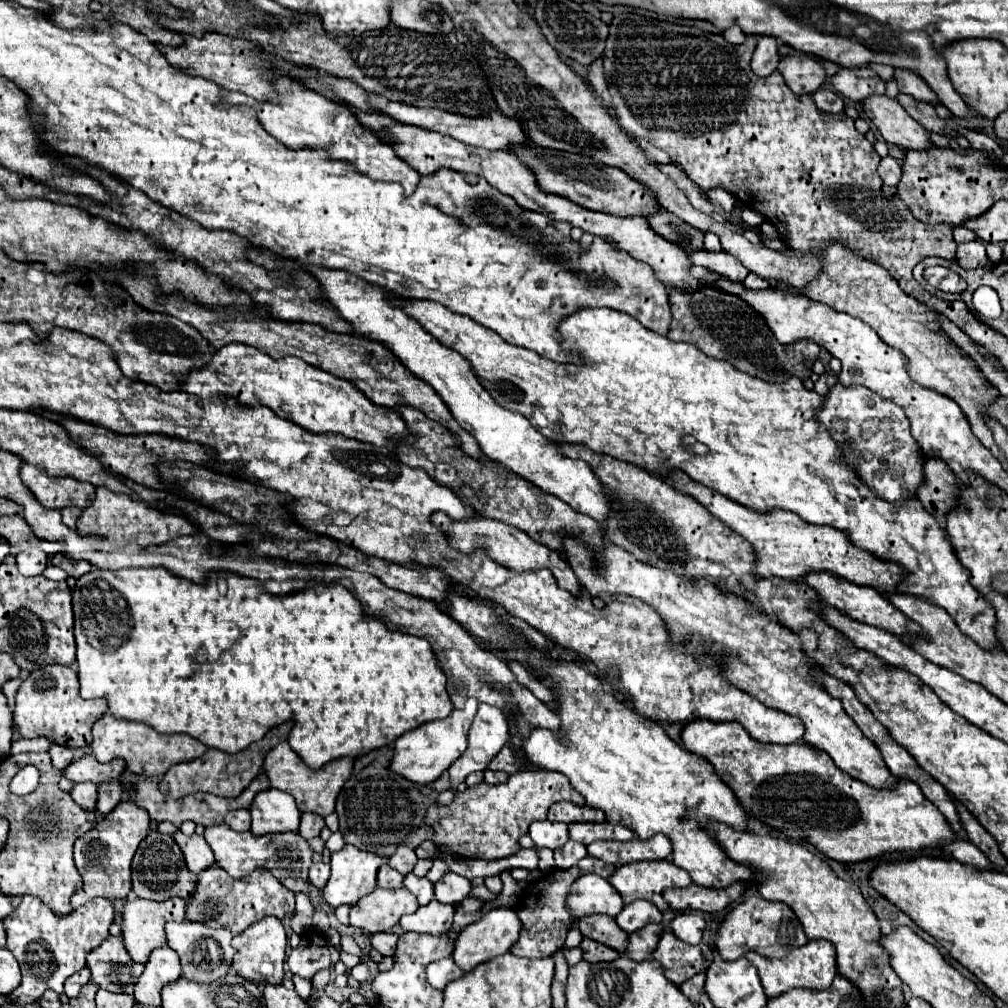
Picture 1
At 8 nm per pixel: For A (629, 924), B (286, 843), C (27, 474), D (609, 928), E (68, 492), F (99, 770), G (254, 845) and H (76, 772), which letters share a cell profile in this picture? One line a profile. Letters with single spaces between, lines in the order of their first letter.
A
B G
C E
D
F H

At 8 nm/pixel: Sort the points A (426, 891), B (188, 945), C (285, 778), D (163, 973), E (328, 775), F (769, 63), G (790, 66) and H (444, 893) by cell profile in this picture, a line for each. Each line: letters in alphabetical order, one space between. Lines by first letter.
A
B
C E
D
F
G
H

